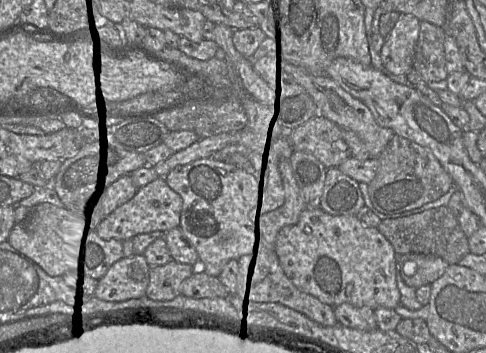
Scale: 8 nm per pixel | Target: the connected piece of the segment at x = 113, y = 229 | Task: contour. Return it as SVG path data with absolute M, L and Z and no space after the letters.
M158 177L140 187L132 199L111 212L102 230L109 237L121 240L128 240L138 234L152 231L167 232L176 227L180 228L181 210L181 196L168 185L165 177Z

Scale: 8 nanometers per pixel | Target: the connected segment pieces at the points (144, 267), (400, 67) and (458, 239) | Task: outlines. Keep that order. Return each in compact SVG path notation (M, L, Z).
M143 254L121 258L100 277L97 296L107 301L124 301L146 295L150 269Z
M401 14L380 52L385 71L407 75L413 68L420 20L412 14Z
M447 206L428 209L408 217L383 219L378 229L392 244L397 255L435 255L449 265L456 265L470 252L468 237Z

